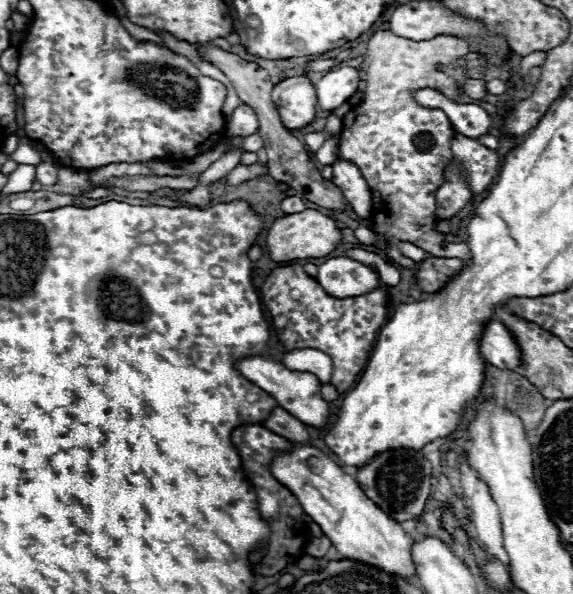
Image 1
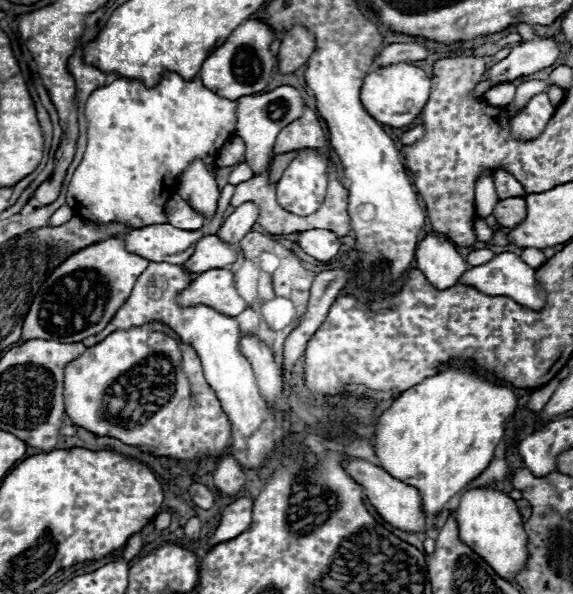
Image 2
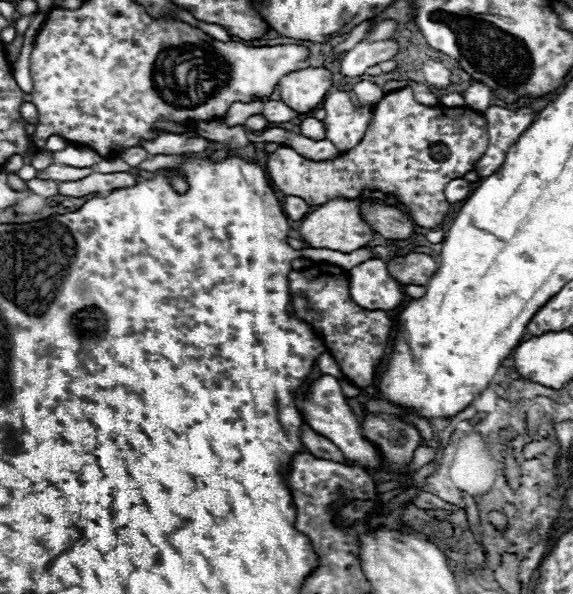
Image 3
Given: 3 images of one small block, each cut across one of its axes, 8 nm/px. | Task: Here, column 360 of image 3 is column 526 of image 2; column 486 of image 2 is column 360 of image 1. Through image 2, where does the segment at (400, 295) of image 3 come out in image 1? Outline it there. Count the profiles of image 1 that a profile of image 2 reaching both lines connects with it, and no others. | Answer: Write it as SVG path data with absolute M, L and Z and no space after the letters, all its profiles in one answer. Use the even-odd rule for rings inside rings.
M348 256L330 258L318 266L318 284L336 298L360 296L380 288L380 276L374 268Z

